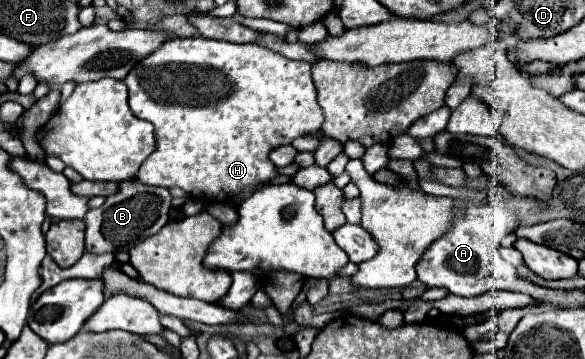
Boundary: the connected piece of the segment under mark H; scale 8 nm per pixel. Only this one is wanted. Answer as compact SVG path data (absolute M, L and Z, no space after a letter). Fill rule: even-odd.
M199 36L199 38L175 38L175 40L169 40L165 46L161 46L157 52L153 52L151 56L147 56L145 60L141 60L127 74L125 84L129 88L131 112L137 118L143 118L143 120L147 120L155 126L155 152L139 168L137 180L141 184L151 184L151 186L165 186L165 188L179 186L185 192L189 192L191 198L205 200L205 202L227 202L227 200L233 200L233 198L239 198L241 202L247 200L257 188L263 188L269 180L273 180L279 174L277 166L269 160L269 152L279 148L279 146L291 144L299 136L321 130L321 124L325 120L325 116L321 112L321 106L317 104L317 92L315 92L315 84L311 80L311 64L301 62L301 60L289 60L289 58L285 58L281 54L275 54L273 50L269 50L265 46L259 46L259 44L217 42L217 40L209 40L209 38L203 38L203 36Z

